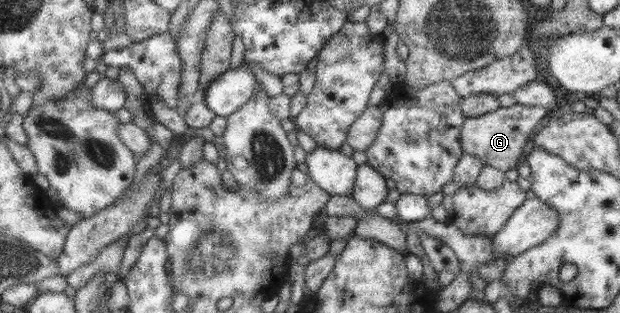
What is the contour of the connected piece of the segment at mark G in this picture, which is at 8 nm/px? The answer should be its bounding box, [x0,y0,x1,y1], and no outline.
[459,102,550,171]

